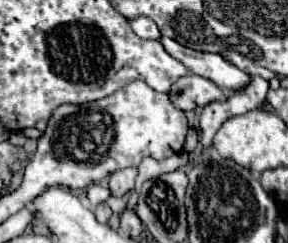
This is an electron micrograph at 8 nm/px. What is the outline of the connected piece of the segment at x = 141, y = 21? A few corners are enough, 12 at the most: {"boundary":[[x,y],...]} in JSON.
{"boundary":[[135,17],[131,27],[143,39],[161,37],[149,17]]}

